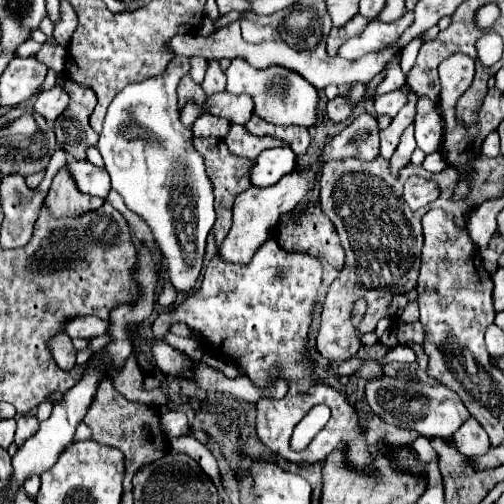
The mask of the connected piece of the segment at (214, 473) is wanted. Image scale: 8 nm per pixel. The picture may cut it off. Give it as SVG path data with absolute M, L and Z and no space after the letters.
M179 437L179 439L171 439L169 447L171 447L171 453L187 453L189 457L193 457L201 465L201 469L211 477L211 481L217 487L221 487L221 475L217 469L217 461L203 443L199 443L193 437Z

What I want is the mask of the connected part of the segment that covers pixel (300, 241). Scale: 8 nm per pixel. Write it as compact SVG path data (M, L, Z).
M319 203L309 205L299 223L293 221L291 213L283 215L277 227L277 241L287 251L309 251L311 255L325 259L331 267L339 271L343 269L345 253L341 241L331 219L321 211Z

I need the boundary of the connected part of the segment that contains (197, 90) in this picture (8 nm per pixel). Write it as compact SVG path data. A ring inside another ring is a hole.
M185 75L179 81L179 85L177 85L177 97L179 97L179 105L177 107L183 107L183 103L187 103L187 101L193 101L195 105L203 105L207 101L207 95L201 89L201 85L197 85L189 75Z

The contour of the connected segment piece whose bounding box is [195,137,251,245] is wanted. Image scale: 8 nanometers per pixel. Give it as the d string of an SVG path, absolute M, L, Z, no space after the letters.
M217 137L195 139L195 149L203 155L205 167L207 167L207 175L213 181L213 187L215 187L215 213L217 213L217 221L215 221L215 227L213 227L213 235L215 235L215 243L221 245L223 239L227 237L229 227L231 227L231 207L233 207L235 197L239 193L243 193L243 189L251 187L251 183L249 183L251 161L229 153L225 141L223 139L217 139Z

